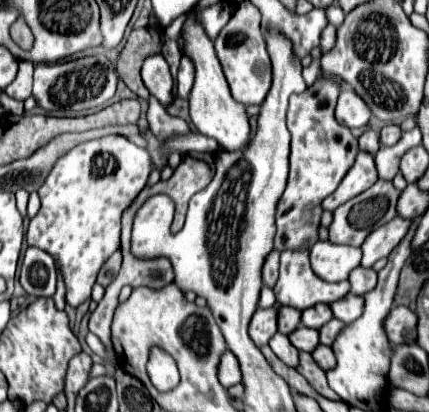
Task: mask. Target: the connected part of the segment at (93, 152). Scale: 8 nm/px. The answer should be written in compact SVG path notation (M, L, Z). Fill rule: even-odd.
M108 135L102 139L86 141L70 149L66 157L58 159L46 183L42 185L42 189L38 189L42 207L38 215L30 219L26 241L28 245L46 249L54 259L60 261L64 281L66 281L68 305L78 307L80 303L90 299L92 287L96 283L100 269L104 267L108 257L120 249L120 215L128 207L128 201L132 201L146 185L150 175L150 165L152 165L152 159L146 149L136 147L132 141L128 141L122 135Z

